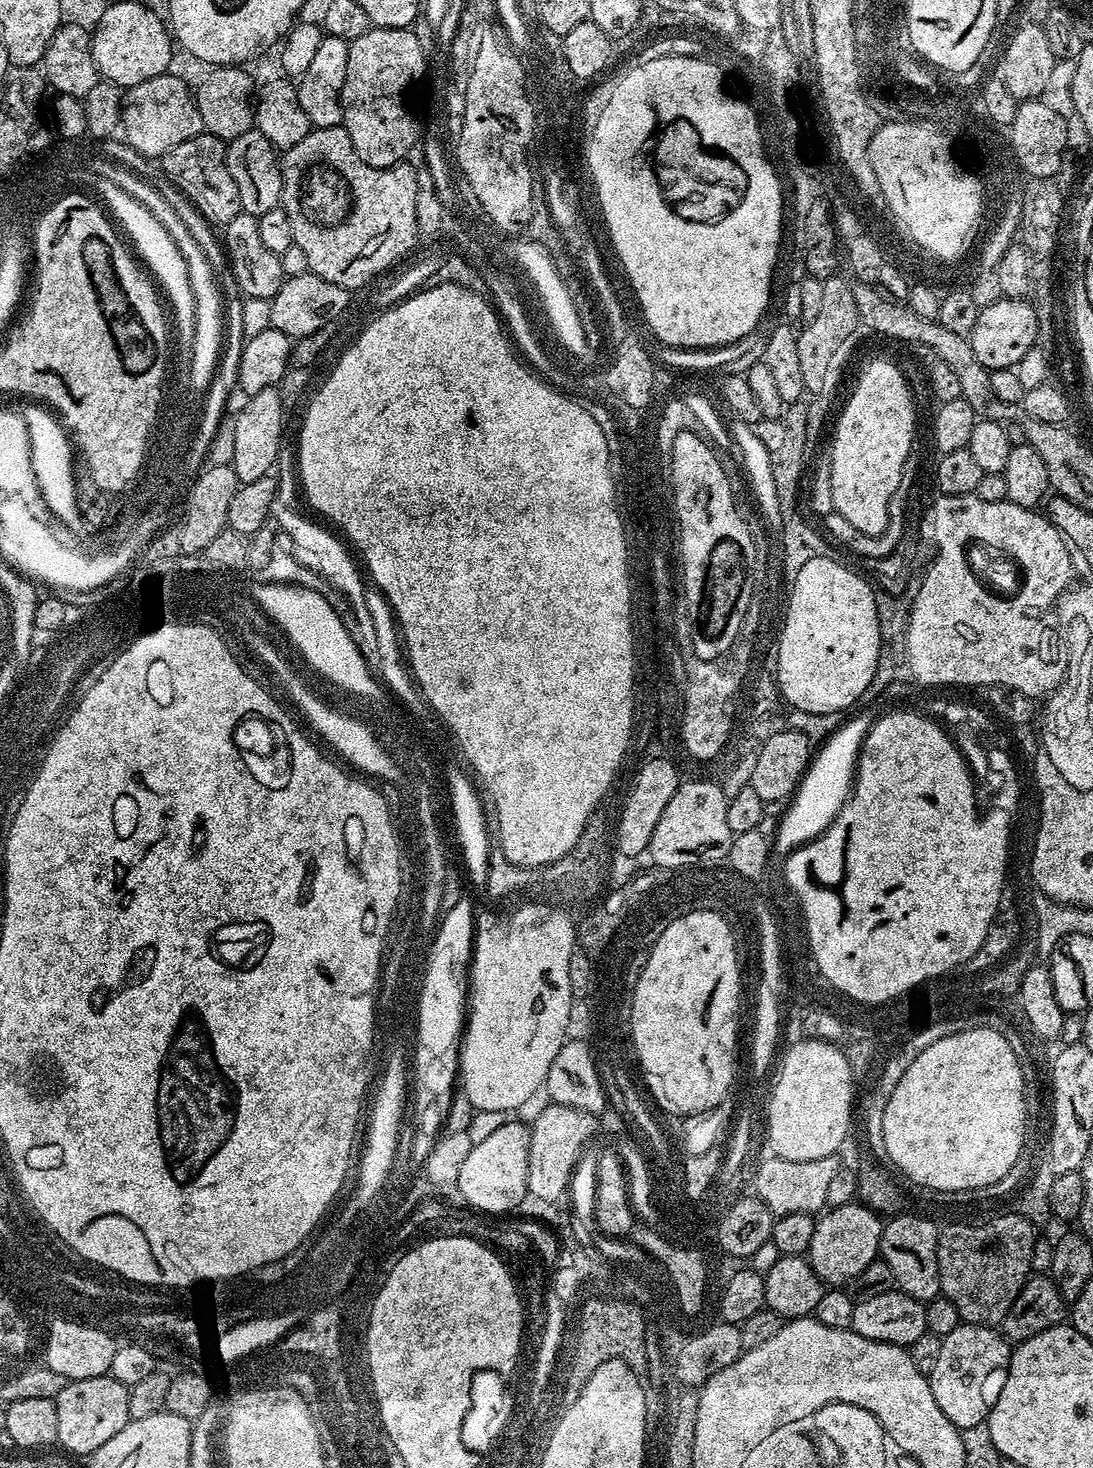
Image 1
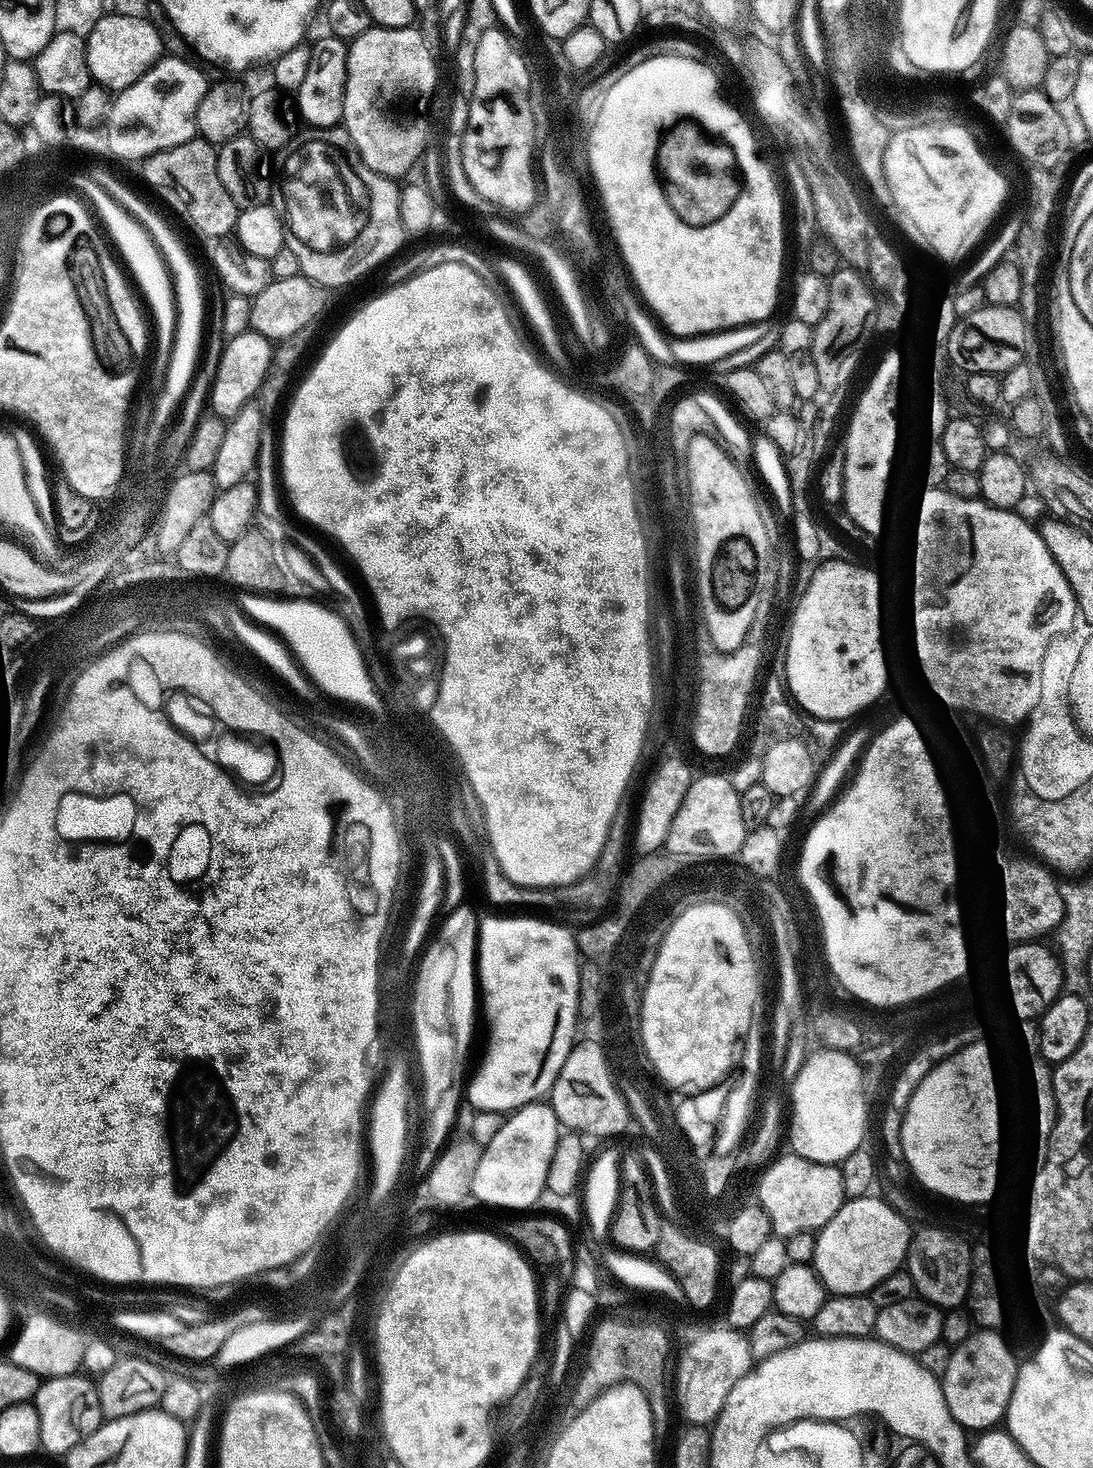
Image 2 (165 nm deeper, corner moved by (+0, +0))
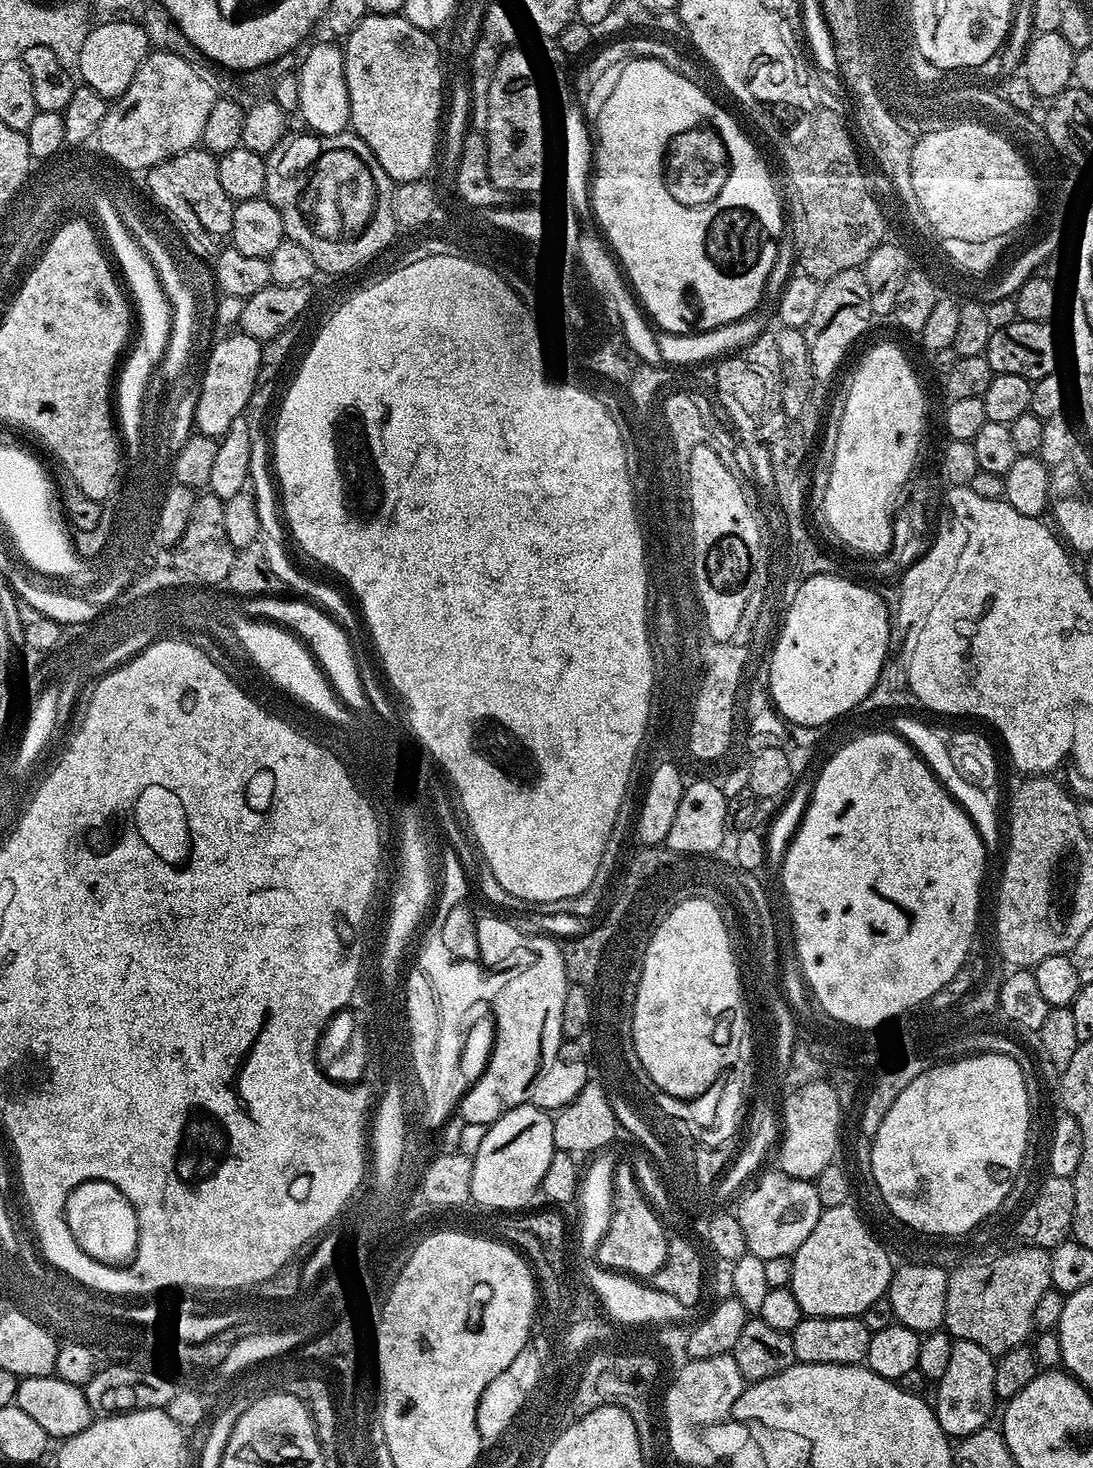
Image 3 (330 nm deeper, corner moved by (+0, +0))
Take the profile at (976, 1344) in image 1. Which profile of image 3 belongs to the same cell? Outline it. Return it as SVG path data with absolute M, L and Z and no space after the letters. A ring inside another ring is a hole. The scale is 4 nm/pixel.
M956 1340L950 1350L946 1374L935 1385L934 1411L938 1422L949 1438L963 1438L974 1434L989 1423L992 1407L998 1404L994 1390L995 1359L991 1352L982 1350L974 1342Z

